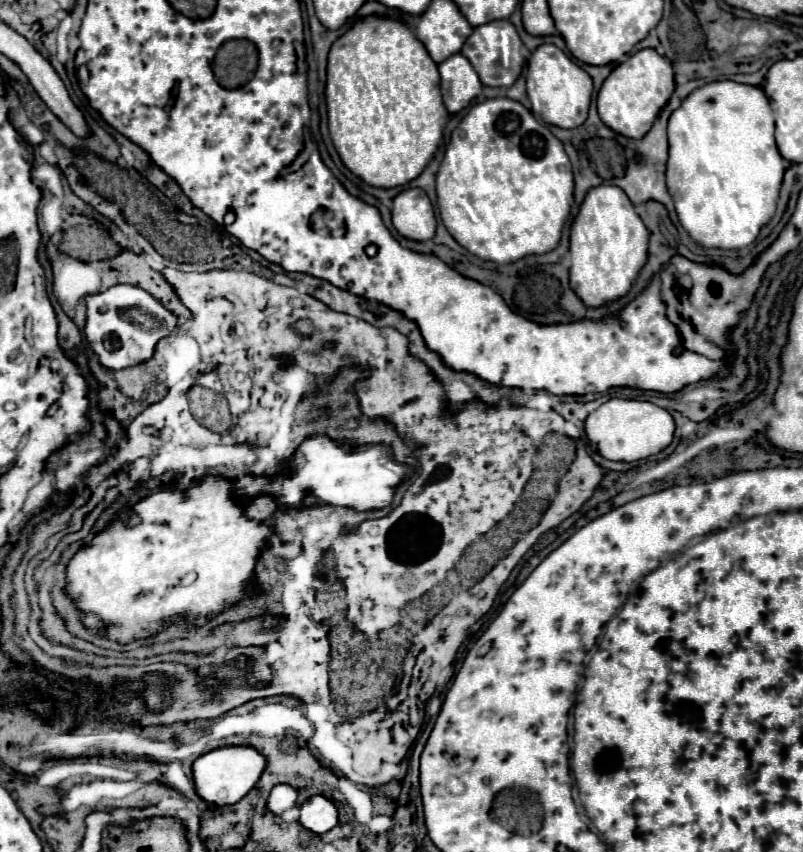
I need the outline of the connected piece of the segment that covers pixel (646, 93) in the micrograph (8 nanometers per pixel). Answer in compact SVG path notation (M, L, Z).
M646 48L628 56L604 80L598 92L598 114L602 122L614 132L638 140L648 134L648 130L652 128L654 120L658 118L660 110L666 106L672 94L674 94L672 64L666 58L662 58L656 50Z

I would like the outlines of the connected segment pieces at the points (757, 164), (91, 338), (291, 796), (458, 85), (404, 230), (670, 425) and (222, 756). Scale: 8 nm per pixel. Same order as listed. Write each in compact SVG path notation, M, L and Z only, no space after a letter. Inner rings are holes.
M732 80L710 82L694 90L682 106L672 112L667 136L666 186L674 200L678 220L688 236L702 248L740 250L750 246L776 214L776 202L786 170L774 142L774 114L764 90Z
M116 284L104 292L84 296L86 324L84 338L98 356L100 364L110 370L122 370L140 362L146 362L154 354L156 342L170 334L176 326L176 316L168 312L154 296L138 286Z
M278 784L272 788L270 796L268 796L268 810L276 816L280 816L282 812L286 812L288 808L292 808L296 804L296 790L288 784Z
M454 54L438 64L442 76L442 98L450 114L456 114L472 104L482 92L482 82L472 64L462 56Z
M408 188L394 198L392 222L398 234L408 240L426 242L436 234L436 216L430 198L420 188Z
M624 398L608 400L596 412L592 412L586 420L586 434L588 434L590 444L604 458L620 460L620 462L636 462L652 454L658 454L660 450L670 446L674 438L674 428L676 424L668 410L652 402L624 400Z
M226 746L226 748L216 748L212 752L202 754L194 764L192 764L192 774L194 774L194 790L196 794L214 806L230 806L242 800L258 782L262 770L266 766L266 758L256 752L250 746Z

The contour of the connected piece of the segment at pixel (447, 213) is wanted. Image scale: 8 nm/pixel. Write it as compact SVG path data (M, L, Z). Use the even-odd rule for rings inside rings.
M492 98L492 100L484 100L480 104L474 104L470 108L470 112L462 118L458 128L452 132L444 160L442 160L438 174L436 174L436 192L438 192L440 218L444 222L444 226L448 228L448 232L452 234L452 238L462 248L466 248L468 252L472 252L474 256L478 256L482 260L490 260L490 262L496 262L496 264L510 264L510 262L516 262L524 256L546 254L560 244L562 228L564 228L564 224L570 216L572 204L574 204L574 174L572 174L572 164L570 164L568 156L564 154L564 146L560 146L560 140L544 124L540 124L528 108L524 108L520 102L510 100L510 98Z

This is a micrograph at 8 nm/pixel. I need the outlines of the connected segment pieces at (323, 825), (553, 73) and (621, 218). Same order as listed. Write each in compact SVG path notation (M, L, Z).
M318 794L300 806L298 824L308 832L320 836L338 824L338 812L328 798Z
M542 44L538 46L530 60L528 60L528 98L532 102L532 112L540 116L546 124L558 126L558 128L576 128L582 126L588 118L588 108L592 100L592 78L576 64L572 62L558 46L554 44Z
M618 186L588 190L570 230L570 286L584 306L600 308L626 296L648 260L648 230Z

